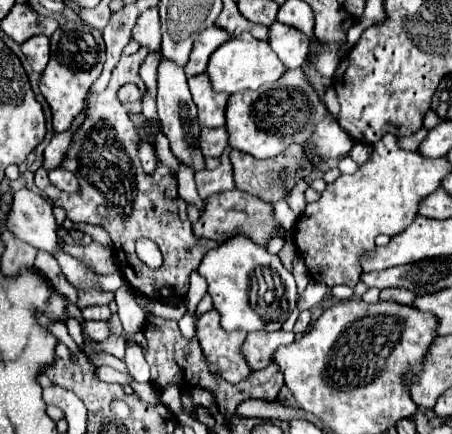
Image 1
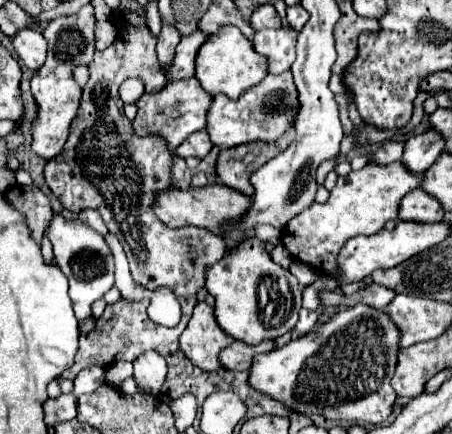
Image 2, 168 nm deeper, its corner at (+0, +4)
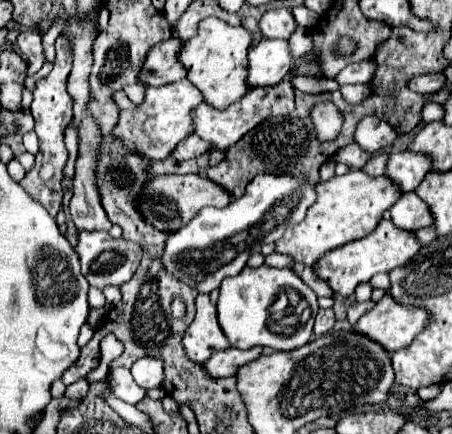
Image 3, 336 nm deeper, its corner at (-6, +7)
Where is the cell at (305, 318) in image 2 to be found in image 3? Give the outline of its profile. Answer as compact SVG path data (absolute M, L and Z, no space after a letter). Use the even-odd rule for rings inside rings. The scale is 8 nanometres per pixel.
M320 310L318 316L316 316L316 324L314 324L314 334L316 336L324 336L332 330L336 322L336 316L334 316L334 310Z

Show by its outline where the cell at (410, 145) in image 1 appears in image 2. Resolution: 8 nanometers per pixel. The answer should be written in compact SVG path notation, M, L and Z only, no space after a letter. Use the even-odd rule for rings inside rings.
M388 141L388 143L382 143L380 145L380 149L374 153L374 161L376 163L394 163L394 161L398 161L400 159L400 155L402 155L402 151L404 151L404 141Z

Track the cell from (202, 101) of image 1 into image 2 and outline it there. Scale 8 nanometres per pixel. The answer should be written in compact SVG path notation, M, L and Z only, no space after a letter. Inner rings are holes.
M196 77L192 79L180 79L180 81L168 81L166 87L160 93L144 93L138 101L138 115L132 121L136 135L148 135L148 133L160 133L170 149L176 149L190 133L200 131L206 127L208 107L212 105L212 95L206 95L204 89L200 89L200 81Z

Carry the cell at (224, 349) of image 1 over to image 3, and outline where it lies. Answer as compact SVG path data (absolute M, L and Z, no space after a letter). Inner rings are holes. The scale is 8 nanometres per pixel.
M208 294L196 296L196 316L186 328L184 334L184 350L190 360L204 364L214 352L226 350L230 344L218 324L216 306L210 302Z

